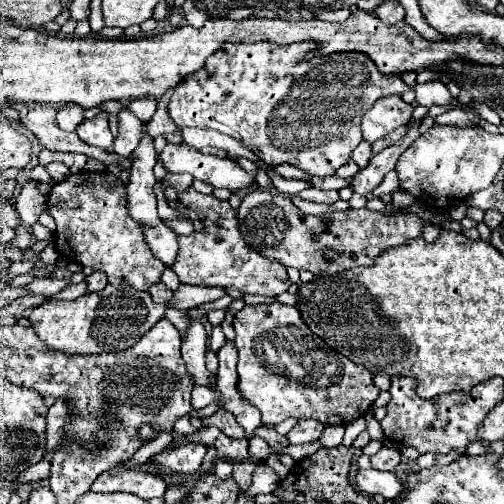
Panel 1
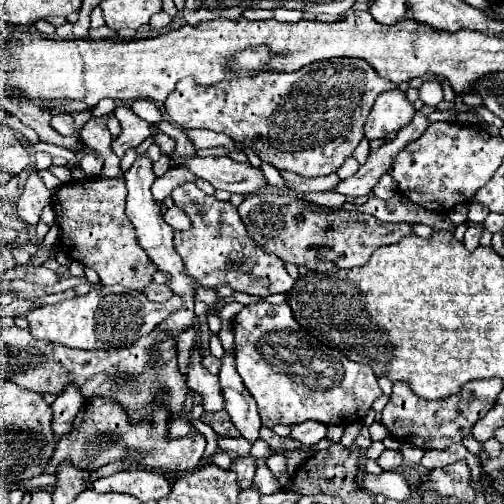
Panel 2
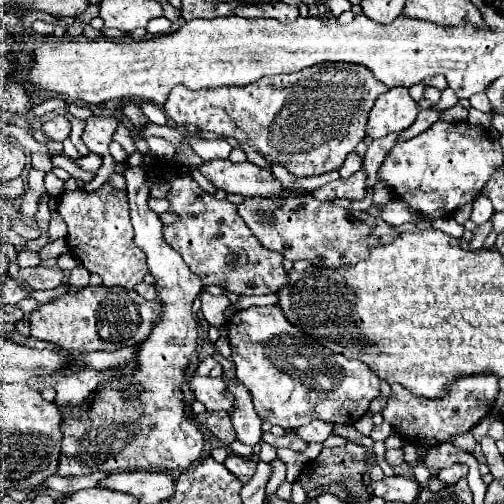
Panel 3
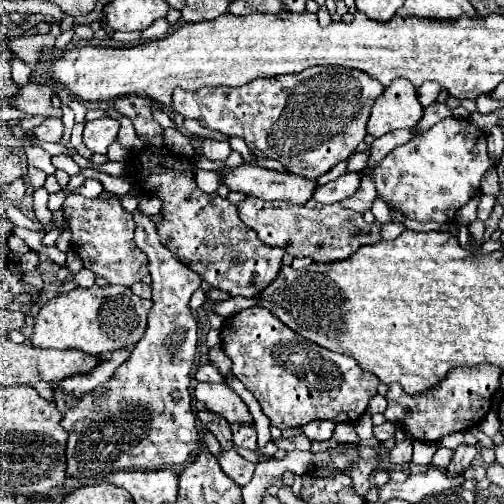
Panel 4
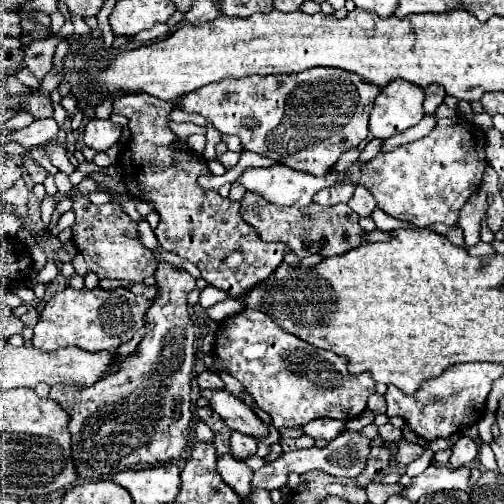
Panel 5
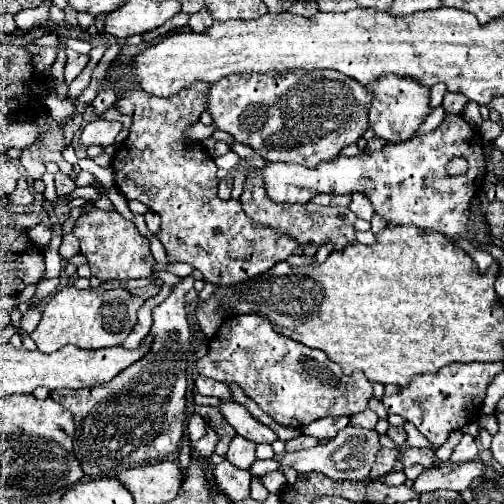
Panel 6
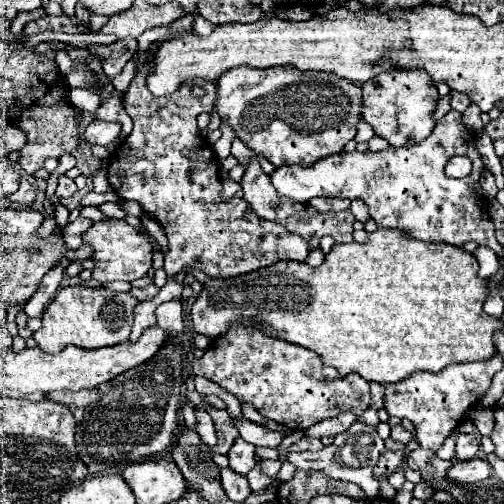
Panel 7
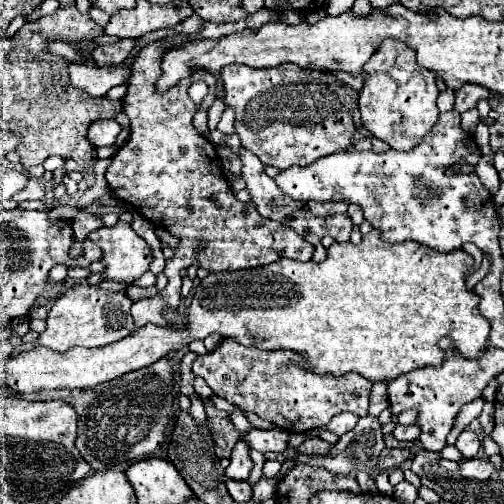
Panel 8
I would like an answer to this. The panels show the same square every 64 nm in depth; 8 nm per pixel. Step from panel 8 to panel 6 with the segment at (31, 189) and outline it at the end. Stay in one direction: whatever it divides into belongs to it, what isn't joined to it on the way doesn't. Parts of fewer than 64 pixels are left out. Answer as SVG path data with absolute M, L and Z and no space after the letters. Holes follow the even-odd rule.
M20 178L20 180L18 180L18 187L16 188L16 192L12 192L12 195L10 195L8 200L15 205L28 205L30 202L34 202L34 192L30 190L28 182L26 182L24 178Z

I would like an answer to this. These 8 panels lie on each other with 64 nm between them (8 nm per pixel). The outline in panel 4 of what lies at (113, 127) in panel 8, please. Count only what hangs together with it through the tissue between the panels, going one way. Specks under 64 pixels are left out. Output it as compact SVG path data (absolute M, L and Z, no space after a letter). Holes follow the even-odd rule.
M98 118L92 122L86 122L84 126L84 144L96 152L96 154L106 154L106 148L116 140L120 124L112 118Z

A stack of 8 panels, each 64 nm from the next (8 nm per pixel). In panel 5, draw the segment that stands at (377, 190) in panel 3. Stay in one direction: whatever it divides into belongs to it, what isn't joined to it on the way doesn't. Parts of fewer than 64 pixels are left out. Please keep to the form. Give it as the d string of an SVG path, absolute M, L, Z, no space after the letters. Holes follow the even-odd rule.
M376 208L372 212L372 220L376 224L376 230L384 230L384 232L390 232L390 230L396 230L396 228L402 228L402 226L410 226L408 222L394 222L392 216L384 214L380 208ZM434 224L434 226L430 226L430 228L432 228L432 230L436 230L438 234L444 234L452 244L456 244L456 246L464 246L462 228L458 228L458 226L450 228L450 226L446 226L446 224Z

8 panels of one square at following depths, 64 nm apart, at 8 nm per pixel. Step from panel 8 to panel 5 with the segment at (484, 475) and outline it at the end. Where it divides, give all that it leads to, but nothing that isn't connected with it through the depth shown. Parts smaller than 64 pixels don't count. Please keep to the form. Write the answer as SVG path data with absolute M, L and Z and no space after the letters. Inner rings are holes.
M430 464L422 474L412 478L412 484L406 486L404 496L412 502L418 502L420 496L430 494L430 492L438 492L438 490L468 492L470 490L468 480L470 480L470 468L468 466L452 468L452 466Z

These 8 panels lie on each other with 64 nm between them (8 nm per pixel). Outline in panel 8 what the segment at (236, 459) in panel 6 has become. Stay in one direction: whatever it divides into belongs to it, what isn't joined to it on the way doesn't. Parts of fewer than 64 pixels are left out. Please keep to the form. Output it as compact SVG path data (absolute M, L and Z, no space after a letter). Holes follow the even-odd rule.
M240 440L234 448L234 452L232 452L230 466L226 468L226 478L230 478L230 480L248 480L252 468L254 468L254 462L250 458L248 444L244 440Z

